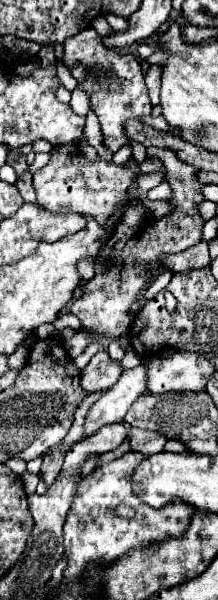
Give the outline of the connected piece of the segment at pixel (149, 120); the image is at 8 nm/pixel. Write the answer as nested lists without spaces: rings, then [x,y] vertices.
[[[151,115],[145,116],[140,120],[142,123],[153,127],[154,129],[161,130],[161,131],[171,131],[174,135],[180,137],[180,134],[176,129],[172,129],[167,123],[162,115],[158,117],[152,117]]]

